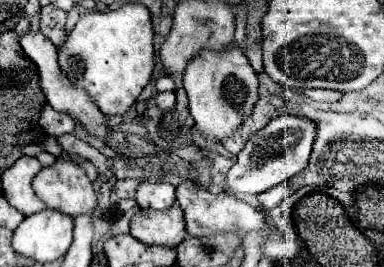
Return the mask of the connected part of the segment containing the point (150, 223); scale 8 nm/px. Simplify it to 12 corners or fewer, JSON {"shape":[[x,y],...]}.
{"shape":[[179,204],[139,210],[131,236],[143,244],[175,248],[185,238]]}

